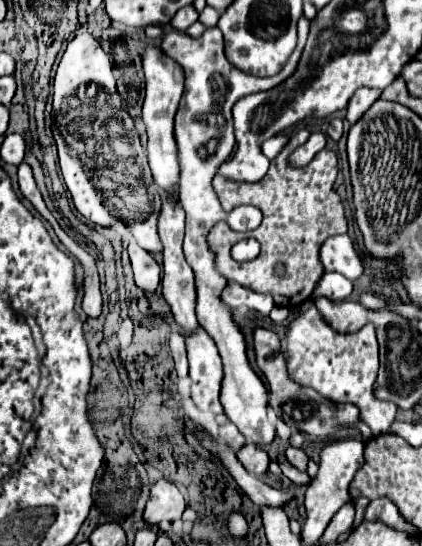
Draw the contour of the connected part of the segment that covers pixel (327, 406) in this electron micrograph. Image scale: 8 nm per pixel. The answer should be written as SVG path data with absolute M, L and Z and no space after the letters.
M255 329L255 351L257 351L257 365L263 371L267 383L269 383L269 405L275 409L275 413L289 425L295 427L307 435L315 435L315 437L327 437L333 435L341 429L359 429L363 435L363 441L369 441L373 437L371 429L361 423L359 419L359 411L355 405L351 403L333 403L329 399L325 399L323 395L319 395L317 391L303 387L299 383L295 383L289 373L287 373L287 357L285 353L281 353L281 343L275 337L275 333L271 329Z

